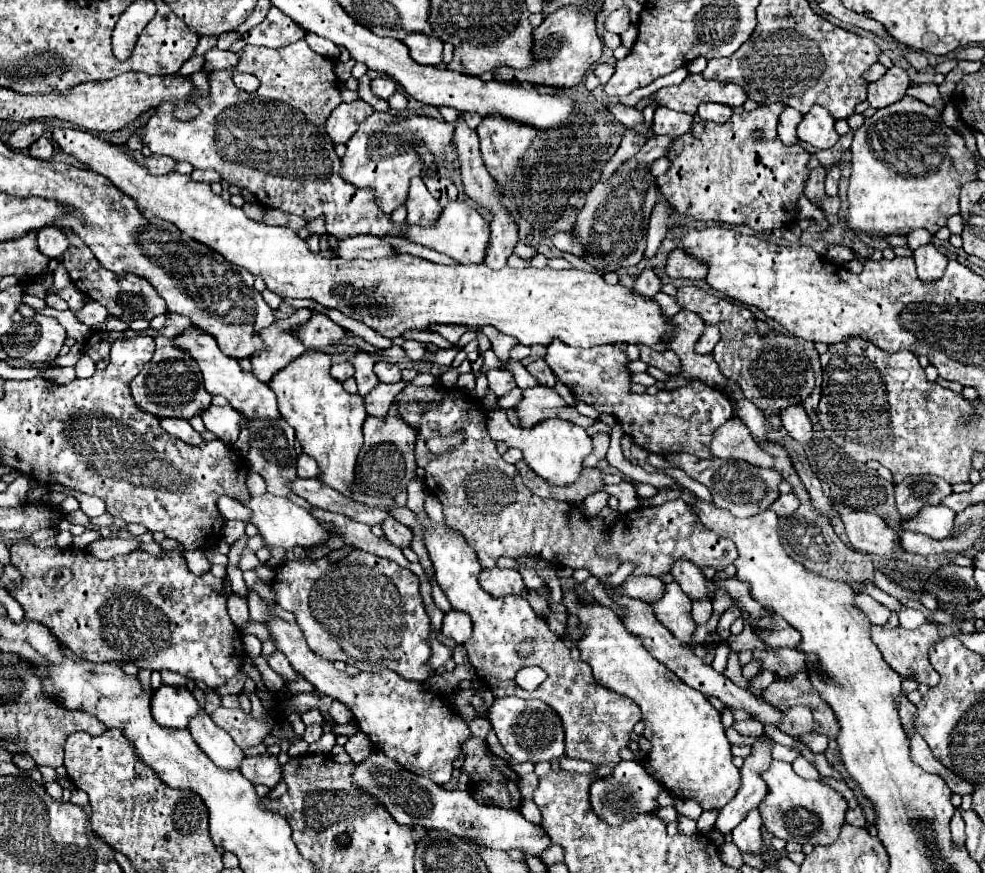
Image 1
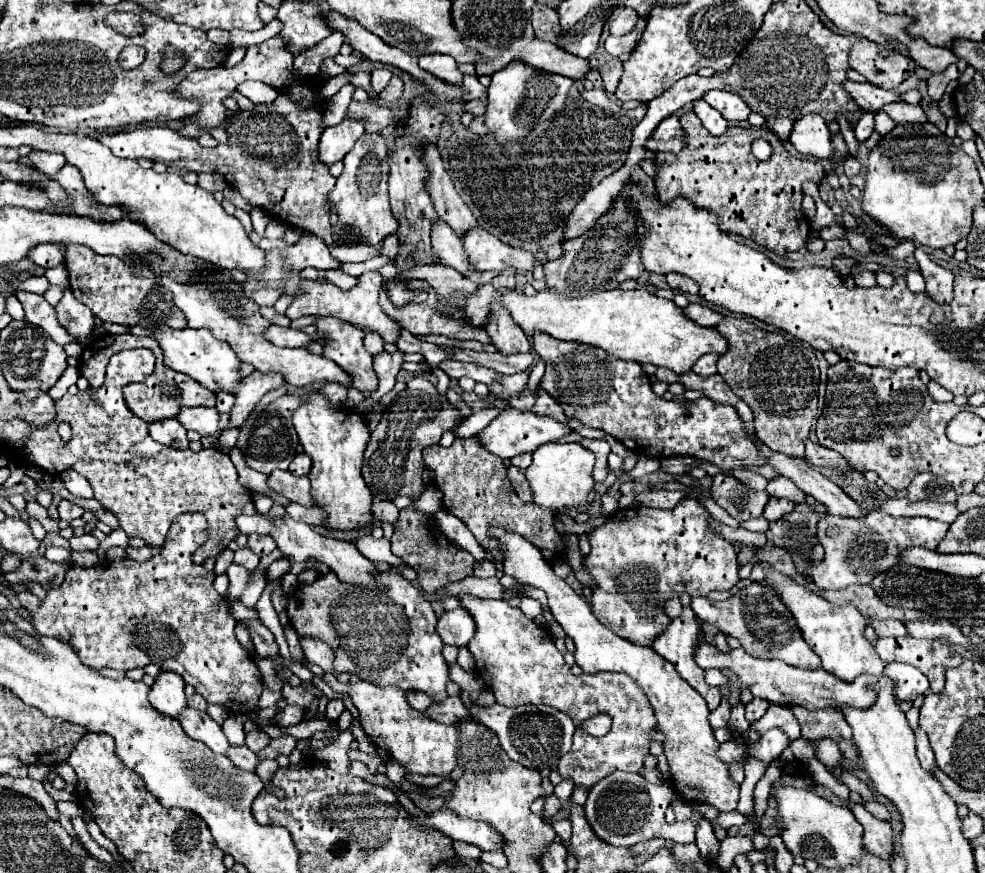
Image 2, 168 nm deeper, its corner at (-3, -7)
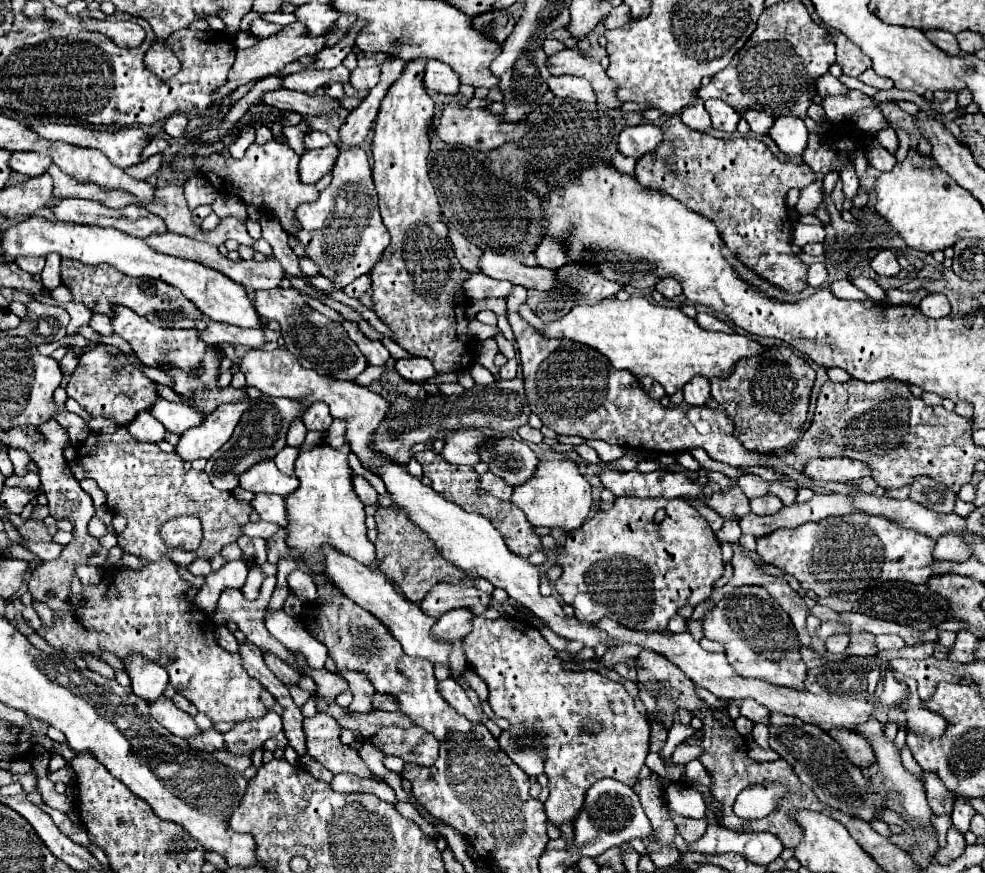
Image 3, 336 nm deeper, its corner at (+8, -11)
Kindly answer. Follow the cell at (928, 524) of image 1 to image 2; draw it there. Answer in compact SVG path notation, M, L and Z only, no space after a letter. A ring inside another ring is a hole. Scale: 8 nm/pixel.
M870 512L862 518L840 518L826 516L820 520L818 536L826 554L822 564L808 568L806 574L812 576L818 588L842 590L852 584L868 584L874 574L886 572L898 562L898 552L910 546L922 546L936 550L940 540L948 532L948 524L932 518L894 518L886 512Z

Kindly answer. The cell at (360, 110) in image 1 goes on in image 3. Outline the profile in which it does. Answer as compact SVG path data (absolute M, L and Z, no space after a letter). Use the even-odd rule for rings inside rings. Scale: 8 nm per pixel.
M329 144L327 148L321 148L321 150L307 150L299 162L301 182L315 184L319 178L329 174L337 156L339 156L337 144Z

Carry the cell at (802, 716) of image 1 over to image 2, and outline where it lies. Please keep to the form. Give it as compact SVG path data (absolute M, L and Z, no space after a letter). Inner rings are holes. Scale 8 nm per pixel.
M772 704L766 714L752 724L752 728L756 728L760 734L764 734L766 730L772 730L772 728L780 728L786 732L786 736L790 740L796 740L800 738L800 724L798 720L794 718L792 710L786 708L786 706L778 706L778 704Z

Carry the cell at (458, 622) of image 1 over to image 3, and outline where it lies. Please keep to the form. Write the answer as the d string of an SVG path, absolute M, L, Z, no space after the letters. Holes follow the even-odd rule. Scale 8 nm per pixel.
M455 608L445 612L437 624L433 626L433 636L437 640L445 640L445 642L455 642L465 638L471 632L471 622L473 622L473 612L469 608Z

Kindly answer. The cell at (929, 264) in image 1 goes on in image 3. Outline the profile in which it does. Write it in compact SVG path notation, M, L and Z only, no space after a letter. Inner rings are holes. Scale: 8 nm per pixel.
M929 294L921 300L919 310L929 318L941 318L951 314L951 304L943 294Z

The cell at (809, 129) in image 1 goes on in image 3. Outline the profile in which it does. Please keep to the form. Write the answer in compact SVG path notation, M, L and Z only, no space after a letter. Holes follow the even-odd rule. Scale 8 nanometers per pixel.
M779 116L769 130L769 136L775 140L779 150L787 156L803 154L807 148L807 128L797 116Z

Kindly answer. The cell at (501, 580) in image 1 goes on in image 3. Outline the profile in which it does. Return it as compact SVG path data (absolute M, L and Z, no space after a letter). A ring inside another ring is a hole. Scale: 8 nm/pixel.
M441 582L437 586L433 586L427 596L421 600L421 610L427 616L439 618L441 614L453 610L453 608L471 608L477 604L487 606L491 602L491 596L477 590L477 588L467 588L461 584L449 584L449 582Z

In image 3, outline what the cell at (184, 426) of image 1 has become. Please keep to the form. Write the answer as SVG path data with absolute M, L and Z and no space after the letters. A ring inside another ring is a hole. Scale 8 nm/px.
M139 412L133 420L133 424L127 426L127 430L141 442L161 442L165 436L165 428L159 420L155 420L149 412Z

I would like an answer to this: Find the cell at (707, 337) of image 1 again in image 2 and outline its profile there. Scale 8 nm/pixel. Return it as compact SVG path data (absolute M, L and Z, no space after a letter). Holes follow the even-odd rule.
M708 352L708 354L700 356L700 360L692 366L692 370L694 370L696 374L700 374L700 376L712 376L712 374L716 374L716 360L718 360L718 358L720 358L720 354Z

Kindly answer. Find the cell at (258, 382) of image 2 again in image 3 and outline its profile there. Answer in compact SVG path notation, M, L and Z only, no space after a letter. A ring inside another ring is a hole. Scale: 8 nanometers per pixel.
M247 400L237 404L223 404L203 420L197 428L191 428L189 432L183 432L175 454L181 456L183 462L193 462L197 458L211 458L233 434L241 414L249 406Z

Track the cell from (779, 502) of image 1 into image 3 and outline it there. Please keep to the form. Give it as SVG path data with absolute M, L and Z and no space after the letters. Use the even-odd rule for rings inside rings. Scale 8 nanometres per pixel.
M765 494L761 498L753 498L751 500L751 512L759 514L759 516L775 514L781 506L783 506L783 502L777 496L773 496L773 494Z

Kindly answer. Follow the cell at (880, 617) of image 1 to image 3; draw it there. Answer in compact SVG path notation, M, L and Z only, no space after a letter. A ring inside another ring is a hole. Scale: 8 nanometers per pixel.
M877 636L879 650L901 650L903 646L905 640L901 640L901 636Z

